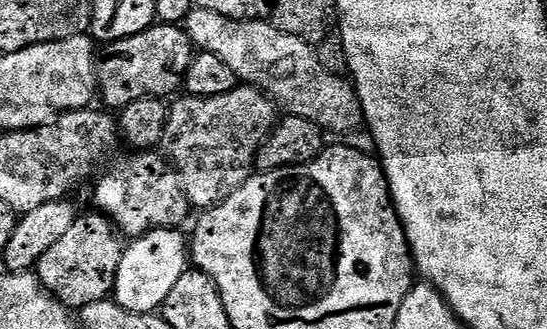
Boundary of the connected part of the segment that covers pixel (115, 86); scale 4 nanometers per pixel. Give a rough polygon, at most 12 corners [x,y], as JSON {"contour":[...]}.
{"contour":[[156,23],[108,41],[98,96],[115,111],[180,92],[187,30]]}

